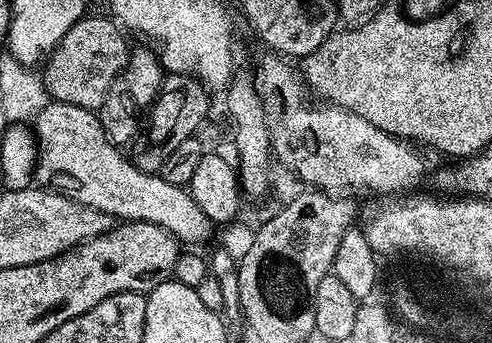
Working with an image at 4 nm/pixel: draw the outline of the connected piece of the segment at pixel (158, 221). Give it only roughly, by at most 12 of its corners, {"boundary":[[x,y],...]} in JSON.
{"boundary":[[50,100],[35,181],[181,244],[214,224],[183,186],[140,169],[99,117]]}

